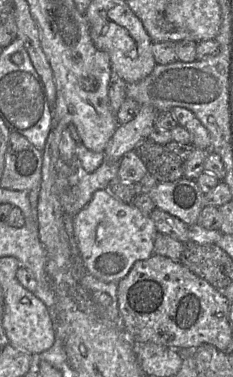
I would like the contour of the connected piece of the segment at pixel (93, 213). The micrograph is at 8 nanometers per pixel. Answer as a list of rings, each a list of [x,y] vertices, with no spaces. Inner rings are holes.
[[[108,189],[94,192],[89,203],[74,216],[73,230],[87,271],[103,282],[118,282],[136,261],[148,259],[157,233],[149,214],[123,203]]]

